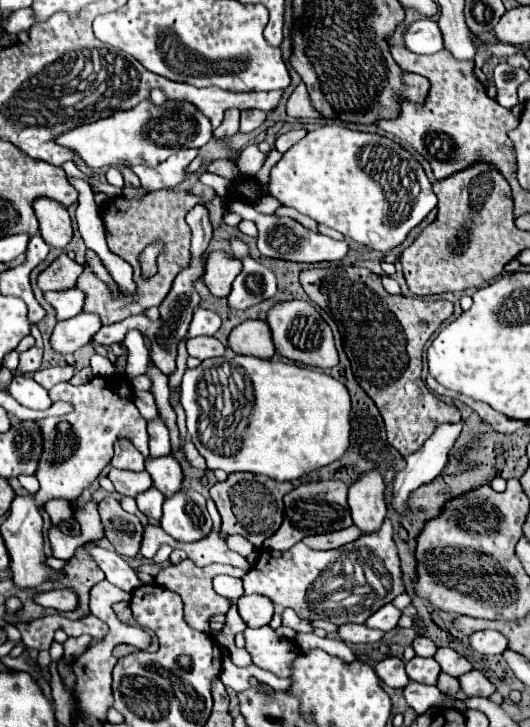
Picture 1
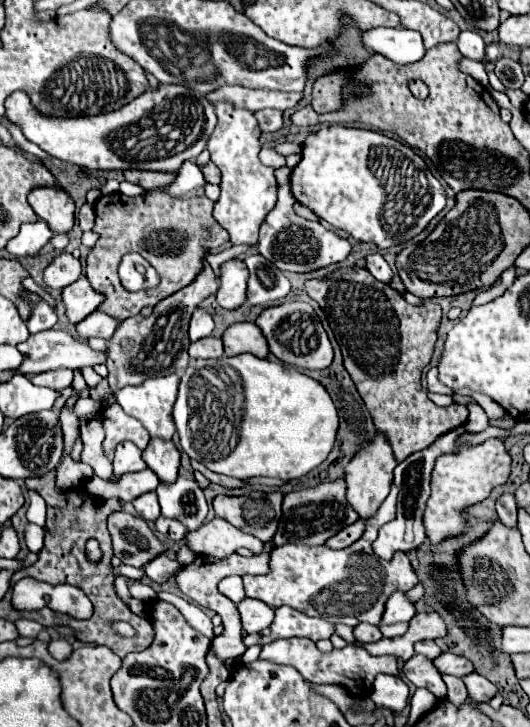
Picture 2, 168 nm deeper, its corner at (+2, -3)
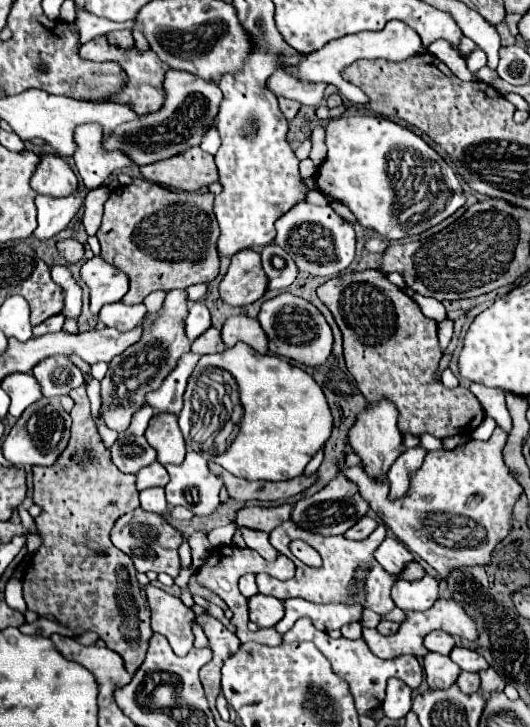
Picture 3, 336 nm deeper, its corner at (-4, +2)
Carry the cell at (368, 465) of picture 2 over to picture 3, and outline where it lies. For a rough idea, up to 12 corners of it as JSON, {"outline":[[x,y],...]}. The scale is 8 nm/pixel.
{"outline":[[371,403],[349,431],[365,473],[385,481],[403,453],[397,407]]}

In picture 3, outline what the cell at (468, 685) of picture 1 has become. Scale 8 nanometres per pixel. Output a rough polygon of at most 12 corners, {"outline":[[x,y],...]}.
{"outline":[[491,667],[479,671],[481,691],[503,691],[505,681]]}

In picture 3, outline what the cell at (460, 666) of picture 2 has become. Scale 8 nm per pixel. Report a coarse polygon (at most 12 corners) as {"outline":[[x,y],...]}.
{"outline":[[453,647],[451,661],[463,671],[481,671],[489,665],[471,647]]}

